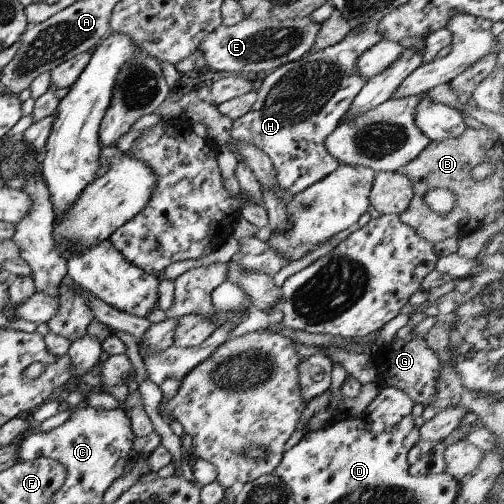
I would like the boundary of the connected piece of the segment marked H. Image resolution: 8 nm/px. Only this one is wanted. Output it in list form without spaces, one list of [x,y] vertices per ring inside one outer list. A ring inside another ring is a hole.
[[[377,25],[361,26],[359,30],[349,30],[349,34],[341,42],[337,42],[325,50],[319,50],[319,52],[310,50],[301,59],[273,69],[260,84],[256,85],[256,100],[249,111],[233,121],[230,139],[253,144],[253,148],[259,148],[263,154],[267,155],[270,158],[279,188],[291,192],[291,195],[303,192],[311,184],[328,176],[341,164],[337,163],[337,160],[325,150],[325,136],[329,136],[329,132],[333,132],[333,128],[336,128],[341,116],[347,112],[351,100],[361,90],[361,86],[366,84],[355,68],[357,58],[367,48],[380,41],[381,36],[377,34]]]

